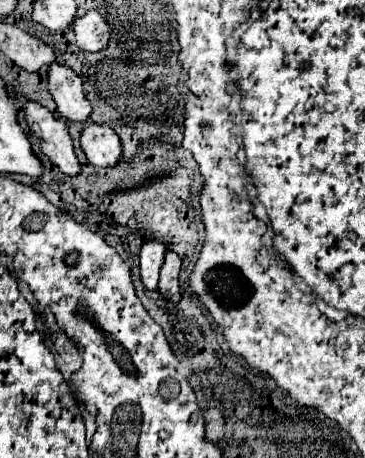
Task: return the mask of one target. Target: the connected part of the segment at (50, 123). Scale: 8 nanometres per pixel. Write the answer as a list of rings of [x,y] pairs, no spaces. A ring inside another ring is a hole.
[[[26,103],[26,123],[30,127],[30,135],[40,141],[42,151],[64,175],[74,177],[80,173],[80,163],[64,121],[56,119],[40,103]]]

